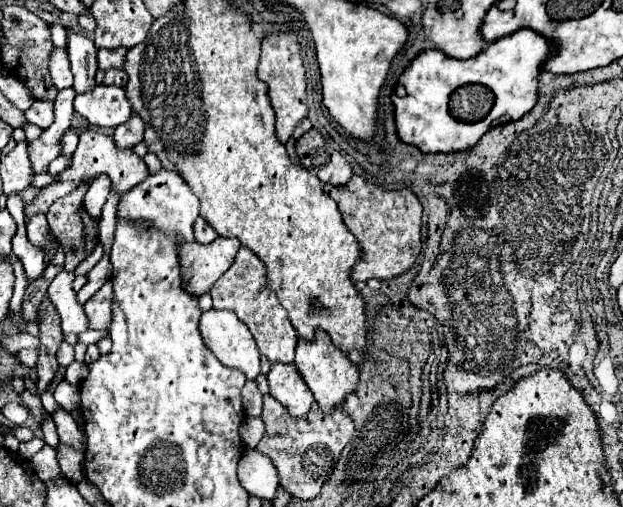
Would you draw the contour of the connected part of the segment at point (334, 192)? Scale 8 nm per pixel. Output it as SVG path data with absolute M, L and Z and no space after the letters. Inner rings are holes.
M354 175L352 181L332 187L324 185L324 191L336 201L342 211L346 227L358 239L362 257L352 267L352 281L368 281L368 279L392 279L412 267L420 253L420 219L422 205L410 189L402 191L384 191L364 177Z

